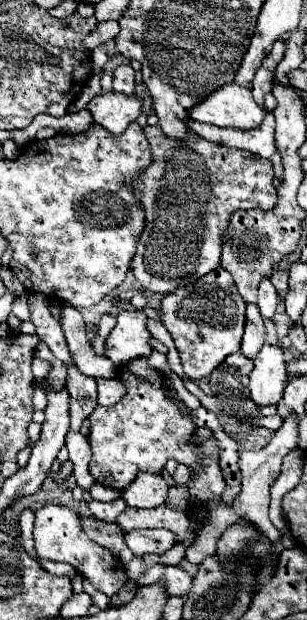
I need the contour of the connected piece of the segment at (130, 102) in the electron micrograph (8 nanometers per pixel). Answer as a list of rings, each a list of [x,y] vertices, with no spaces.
[[[101,93],[85,107],[91,111],[93,121],[113,135],[119,135],[141,115],[141,99],[135,95],[127,97],[121,93]]]

